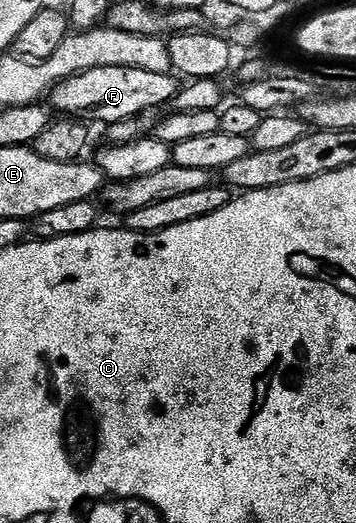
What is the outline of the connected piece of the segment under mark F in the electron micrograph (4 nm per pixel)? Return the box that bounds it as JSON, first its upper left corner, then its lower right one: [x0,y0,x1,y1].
[49,67,180,126]

